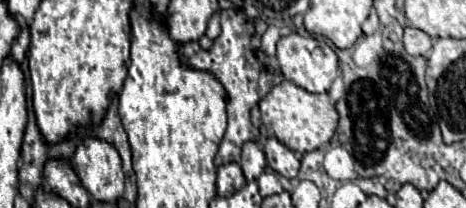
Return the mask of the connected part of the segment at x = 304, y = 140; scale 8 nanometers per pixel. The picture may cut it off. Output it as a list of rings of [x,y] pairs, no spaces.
[[[281,81],[279,85],[275,85],[259,103],[261,107],[261,119],[263,125],[271,127],[271,131],[275,133],[275,137],[287,145],[291,151],[303,155],[303,153],[311,153],[315,149],[325,147],[335,129],[337,129],[337,121],[339,115],[335,111],[335,105],[331,103],[327,93],[309,93],[305,89],[301,89],[299,85],[291,83],[291,81]]]

